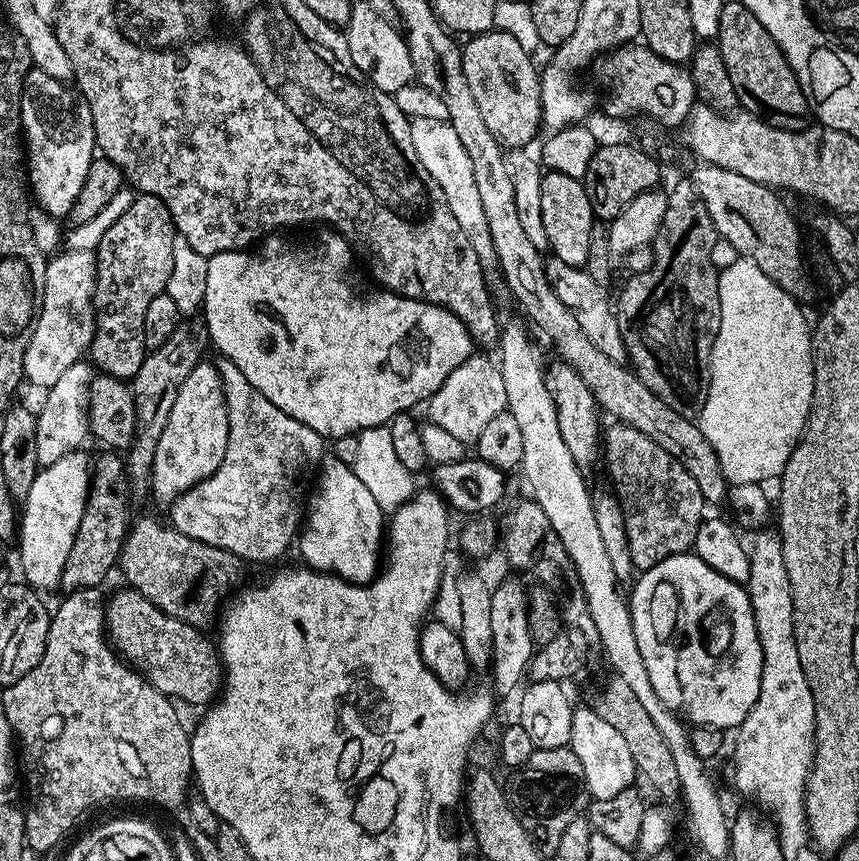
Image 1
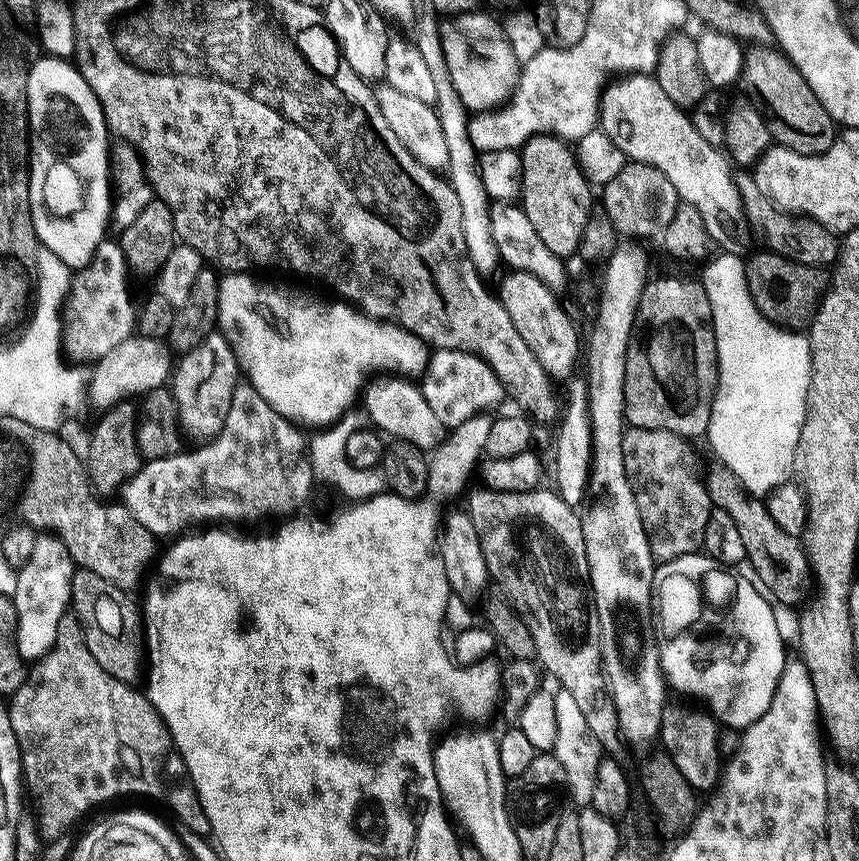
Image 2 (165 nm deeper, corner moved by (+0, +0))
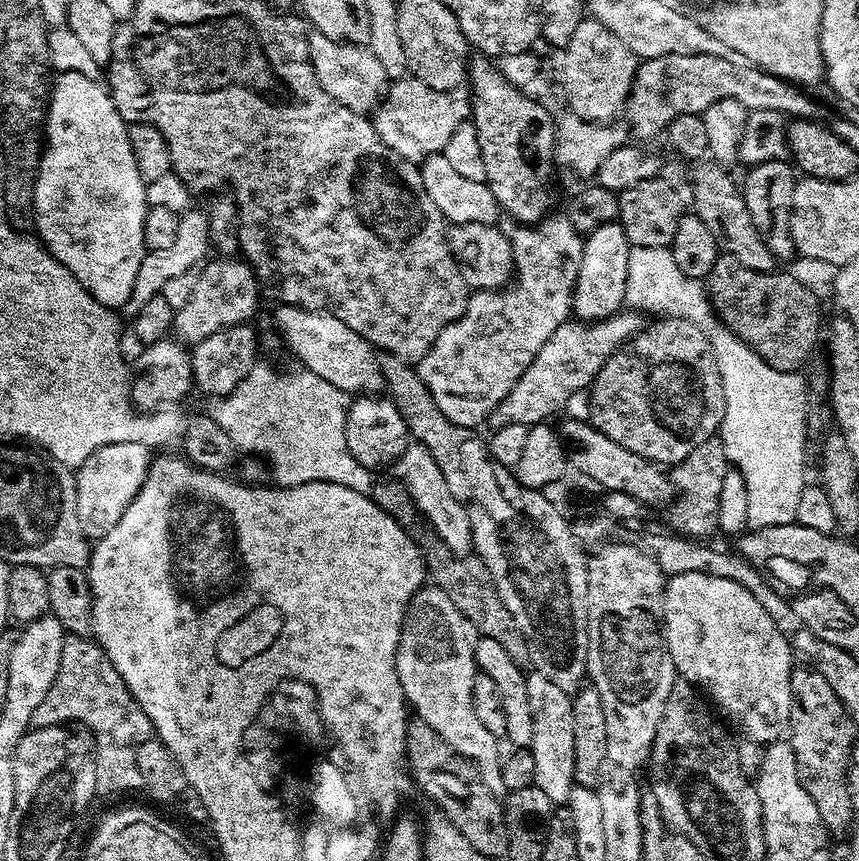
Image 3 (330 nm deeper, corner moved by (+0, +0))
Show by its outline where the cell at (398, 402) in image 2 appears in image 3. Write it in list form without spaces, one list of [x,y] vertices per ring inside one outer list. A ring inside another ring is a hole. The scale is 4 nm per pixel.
[[[280,304],[277,309],[276,324],[307,371],[329,382],[342,394],[376,394],[385,387],[384,373],[375,349],[344,322],[325,312],[308,312],[289,304]]]

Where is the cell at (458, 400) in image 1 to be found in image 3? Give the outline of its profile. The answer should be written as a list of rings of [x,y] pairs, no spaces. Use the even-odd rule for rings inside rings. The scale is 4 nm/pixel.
[[[549,215],[543,221],[542,226],[520,226],[515,229],[517,231],[516,233],[511,233],[514,283],[511,286],[505,286],[495,291],[473,291],[468,297],[468,309],[453,324],[448,324],[441,330],[438,338],[432,344],[432,349],[420,359],[418,371],[422,382],[426,386],[426,390],[430,390],[430,394],[434,398],[438,410],[442,410],[442,414],[446,414],[446,418],[450,418],[450,422],[454,422],[458,426],[475,429],[477,427],[476,424],[482,423],[483,420],[487,421],[491,417],[493,410],[504,401],[506,394],[514,386],[514,382],[518,382],[521,374],[531,366],[533,358],[538,354],[538,350],[542,350],[546,338],[550,338],[550,334],[554,334],[554,330],[558,330],[558,326],[562,326],[569,319],[570,313],[572,312],[572,290],[576,286],[576,275],[582,262],[584,240],[574,230],[574,226],[570,226],[567,215],[556,215]]]

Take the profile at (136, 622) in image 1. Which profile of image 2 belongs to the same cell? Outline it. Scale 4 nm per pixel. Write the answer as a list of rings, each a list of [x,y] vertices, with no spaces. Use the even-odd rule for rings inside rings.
[[[76,568],[72,573],[72,603],[75,615],[83,630],[84,641],[94,654],[98,666],[119,680],[135,681],[135,676],[142,672],[142,612],[131,600],[129,593],[106,578],[98,578],[85,568]]]

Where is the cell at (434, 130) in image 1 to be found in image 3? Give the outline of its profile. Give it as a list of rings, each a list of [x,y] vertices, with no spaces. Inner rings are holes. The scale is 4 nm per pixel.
[[[313,31],[306,41],[307,55],[310,57],[318,82],[330,98],[342,106],[361,114],[368,114],[376,108],[386,85],[389,83],[386,70],[382,70],[378,58],[365,45],[346,44],[326,38],[326,34]]]

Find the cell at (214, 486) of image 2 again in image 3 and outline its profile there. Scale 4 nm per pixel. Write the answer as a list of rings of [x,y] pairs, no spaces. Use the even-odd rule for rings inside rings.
[[[138,442],[102,446],[75,469],[76,512],[85,529],[91,530],[92,527],[96,527],[104,528],[100,530],[112,530],[119,525],[120,519],[124,517],[124,511],[135,500],[136,492],[148,476],[148,452],[149,445]]]

